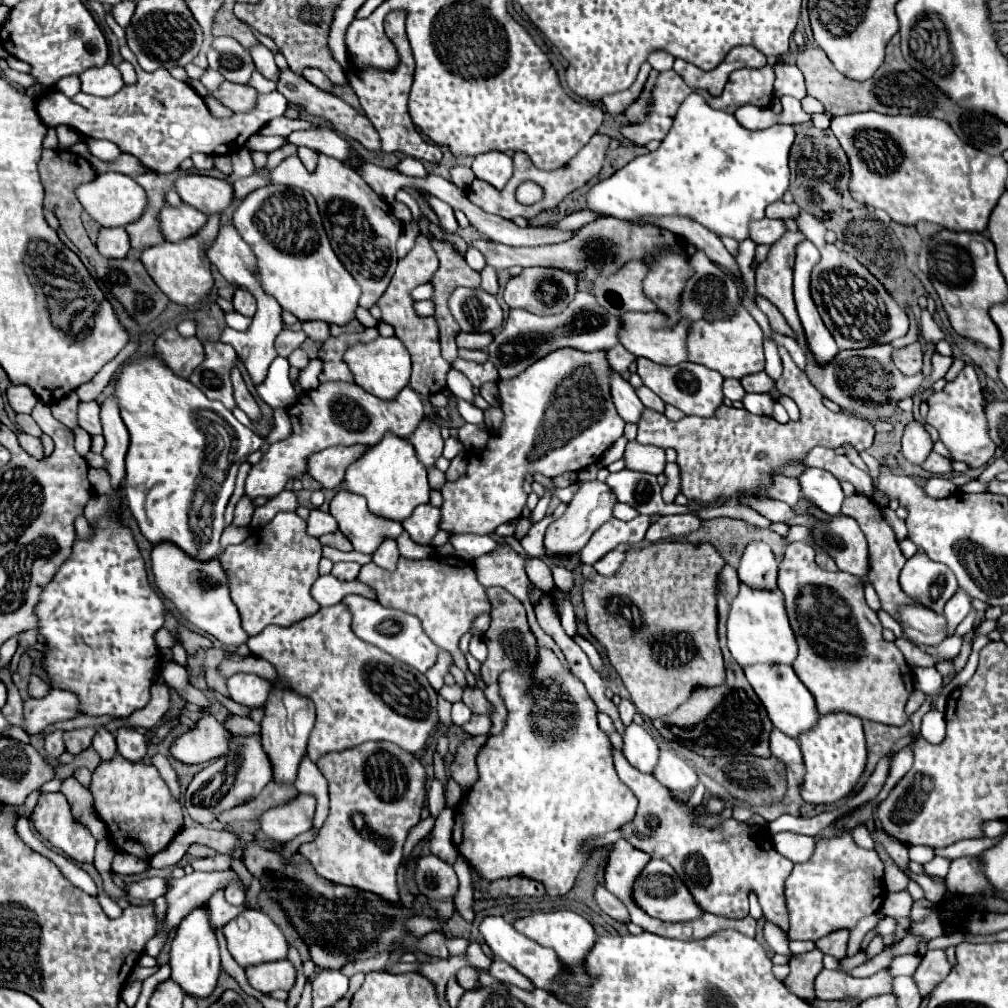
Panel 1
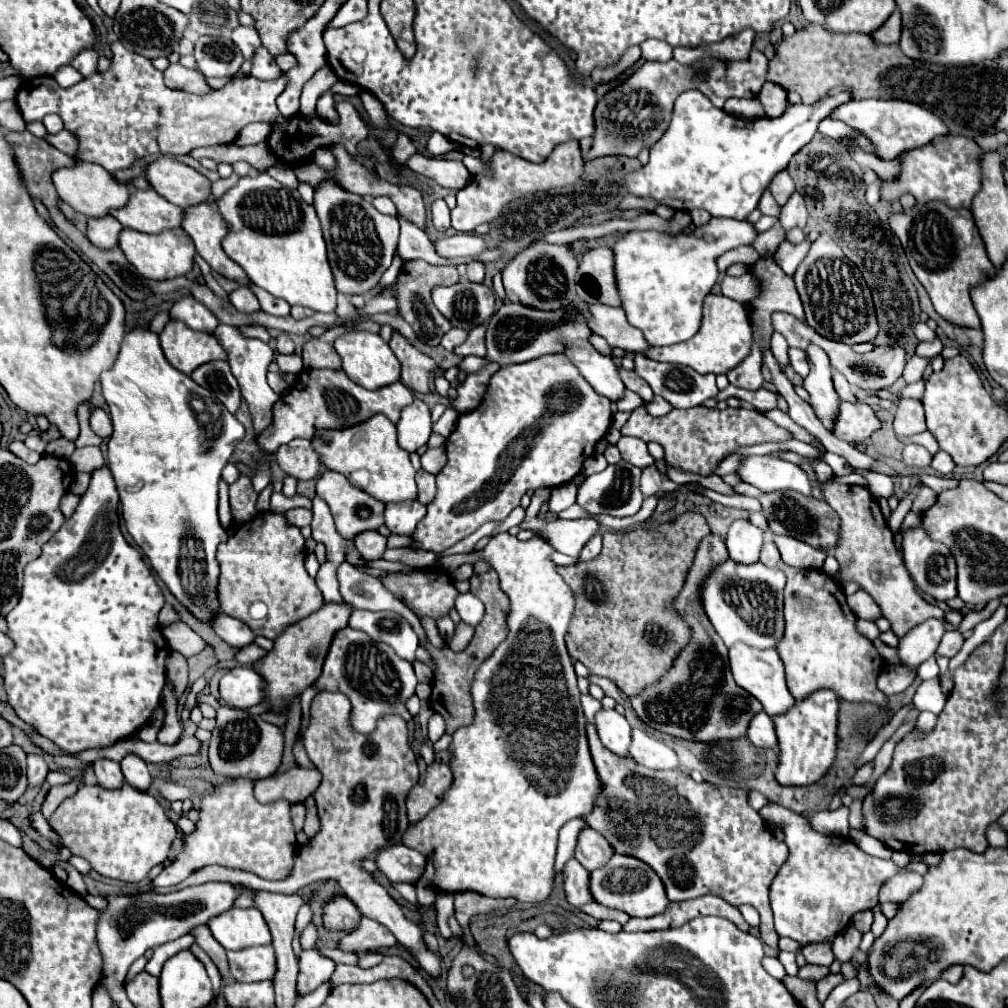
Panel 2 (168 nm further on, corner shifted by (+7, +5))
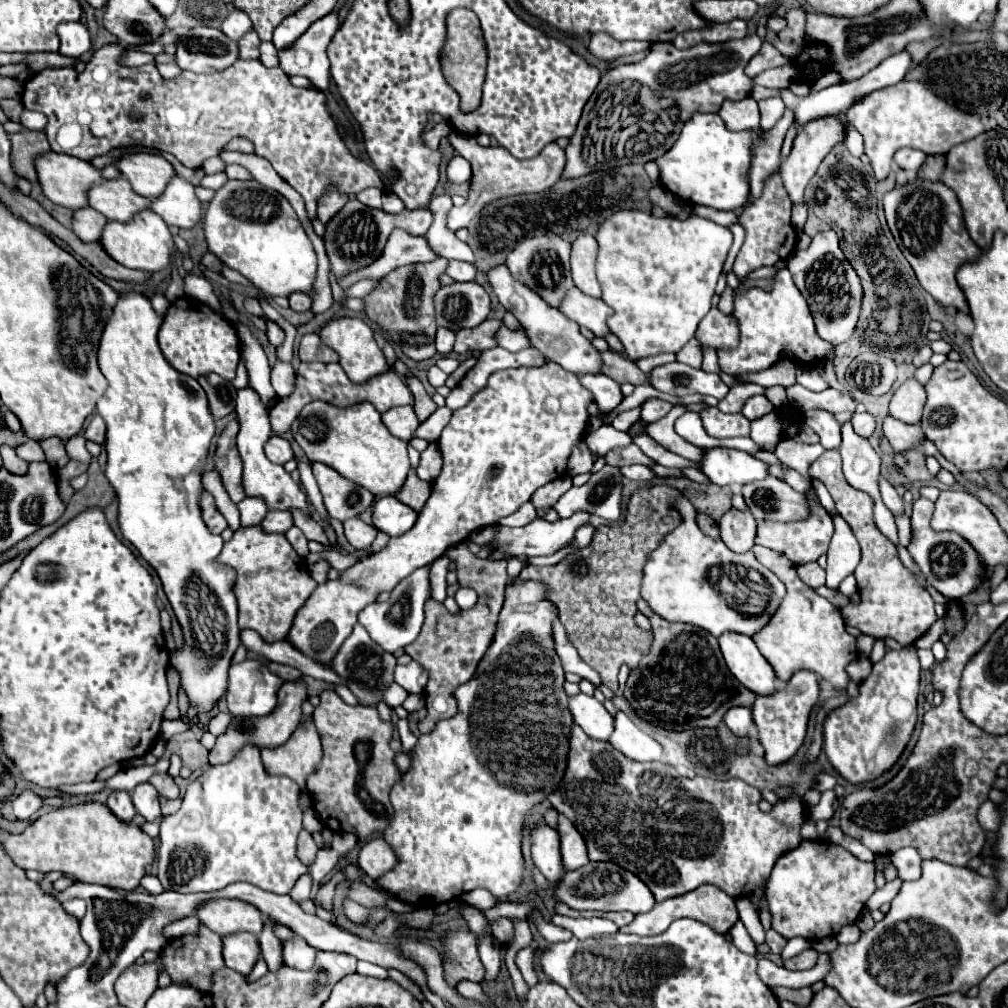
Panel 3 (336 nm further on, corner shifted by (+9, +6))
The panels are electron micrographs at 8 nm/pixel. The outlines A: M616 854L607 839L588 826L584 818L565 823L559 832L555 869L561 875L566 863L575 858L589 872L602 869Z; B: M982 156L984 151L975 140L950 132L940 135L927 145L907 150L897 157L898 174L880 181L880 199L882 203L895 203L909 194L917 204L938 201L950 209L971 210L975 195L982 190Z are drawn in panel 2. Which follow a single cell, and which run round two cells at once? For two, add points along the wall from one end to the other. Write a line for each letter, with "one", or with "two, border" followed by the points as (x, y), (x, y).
A: two, border (588, 827), (584, 828), (576, 837), (575, 857)
B: one

